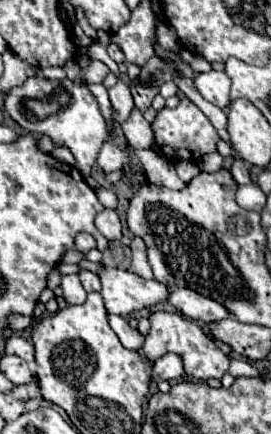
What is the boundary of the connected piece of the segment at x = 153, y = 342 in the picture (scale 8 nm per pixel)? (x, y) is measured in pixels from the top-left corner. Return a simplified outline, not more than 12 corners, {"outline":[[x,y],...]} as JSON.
{"outline":[[176,311],[150,317],[148,361],[170,353],[186,375],[222,379],[226,353]]}

